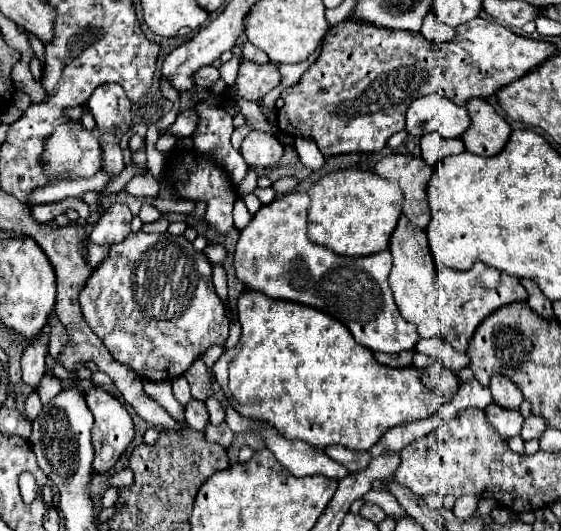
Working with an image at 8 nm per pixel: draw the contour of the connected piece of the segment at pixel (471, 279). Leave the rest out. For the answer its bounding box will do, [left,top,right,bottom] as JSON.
[390,216,526,352]

